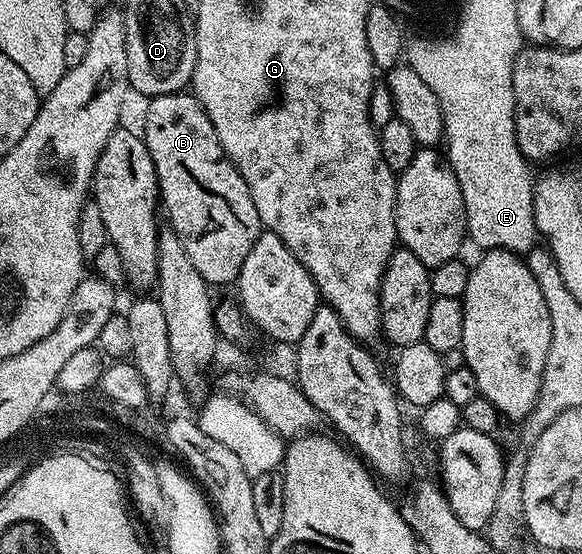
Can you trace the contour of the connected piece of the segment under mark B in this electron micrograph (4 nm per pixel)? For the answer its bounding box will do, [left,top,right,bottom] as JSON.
[140,92,264,287]

